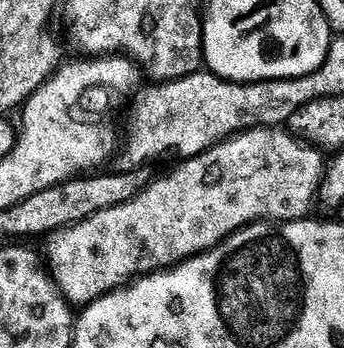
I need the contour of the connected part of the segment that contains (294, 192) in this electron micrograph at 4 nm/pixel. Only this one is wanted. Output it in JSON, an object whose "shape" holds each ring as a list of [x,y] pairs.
{"shape":[[[263,127],[260,129],[247,129],[246,132],[227,137],[218,145],[213,145],[211,149],[201,153],[199,157],[187,157],[171,173],[166,173],[162,178],[151,180],[142,192],[138,193],[128,203],[120,203],[120,207],[112,207],[108,211],[100,211],[80,223],[61,230],[49,238],[50,241],[50,269],[54,279],[57,281],[62,293],[67,301],[74,307],[85,307],[98,297],[103,297],[106,293],[112,293],[116,289],[123,288],[131,279],[139,275],[145,275],[155,271],[161,271],[167,267],[173,267],[186,260],[187,257],[196,257],[199,253],[206,252],[216,245],[221,245],[227,237],[237,233],[255,223],[262,223],[269,219],[274,223],[283,221],[297,221],[305,218],[310,208],[316,205],[318,189],[322,185],[323,177],[328,168],[327,162],[322,162],[323,150],[299,139],[291,132],[282,127]]]}

